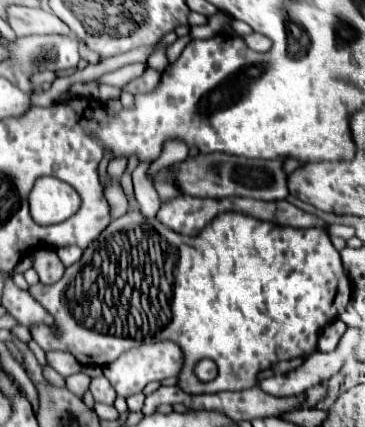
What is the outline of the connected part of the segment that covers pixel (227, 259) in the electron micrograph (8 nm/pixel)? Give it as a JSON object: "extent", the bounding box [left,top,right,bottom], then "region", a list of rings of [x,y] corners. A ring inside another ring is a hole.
{"extent":[28,208,344,394],"region":[[[130,208],[122,218],[118,220],[112,220],[104,232],[84,250],[80,262],[72,264],[66,268],[64,276],[46,286],[42,282],[34,284],[28,288],[30,296],[42,304],[42,308],[46,308],[46,312],[50,312],[60,328],[60,336],[54,336],[52,330],[44,324],[34,324],[30,326],[30,334],[32,338],[40,344],[40,348],[44,352],[48,350],[62,350],[62,352],[70,352],[82,366],[86,364],[98,364],[98,366],[106,366],[110,362],[114,362],[122,350],[130,350],[132,346],[138,346],[138,344],[148,344],[148,342],[158,342],[158,340],[172,340],[176,344],[180,344],[180,348],[184,350],[186,354],[186,362],[184,362],[184,368],[178,376],[180,380],[180,388],[188,394],[212,394],[212,392],[222,392],[222,390],[244,390],[244,388],[250,388],[256,384],[256,374],[260,370],[266,370],[270,368],[272,364],[280,362],[280,360],[292,360],[292,358],[298,358],[298,356],[304,356],[304,354],[310,354],[312,350],[316,350],[316,342],[318,342],[318,336],[322,332],[322,328],[332,322],[336,318],[336,308],[334,308],[334,298],[336,298],[336,288],[338,288],[339,278],[344,274],[344,268],[342,268],[342,262],[340,262],[340,254],[338,250],[332,246],[330,242],[330,236],[324,228],[308,228],[308,230],[298,230],[298,228],[284,228],[284,226],[278,226],[274,222],[264,222],[264,220],[258,220],[258,218],[252,218],[248,214],[240,214],[240,212],[224,212],[220,216],[216,216],[212,222],[208,222],[208,226],[204,226],[204,230],[196,236],[184,236],[184,234],[178,234],[174,230],[170,230],[168,226],[164,226],[162,222],[158,222],[156,218],[144,218],[140,210],[136,208]],[[170,262],[176,262],[176,270],[172,272],[172,280],[170,280]],[[202,358],[210,358],[216,362],[218,366],[218,376],[210,382],[202,382],[196,378],[196,374],[192,374],[196,362],[200,362]]]}

